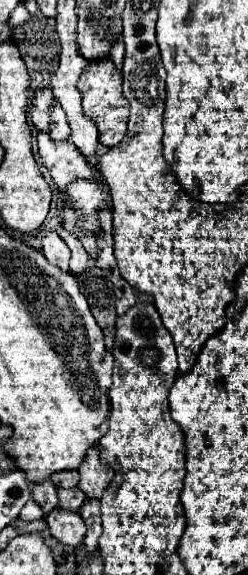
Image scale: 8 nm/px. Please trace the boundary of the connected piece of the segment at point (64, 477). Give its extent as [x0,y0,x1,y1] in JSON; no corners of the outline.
[51,471,79,487]

